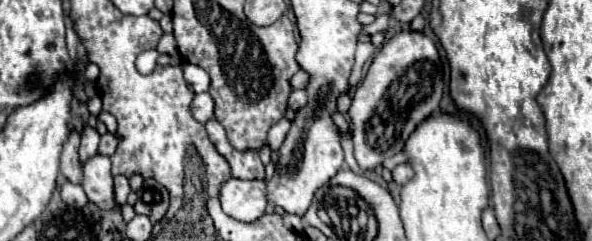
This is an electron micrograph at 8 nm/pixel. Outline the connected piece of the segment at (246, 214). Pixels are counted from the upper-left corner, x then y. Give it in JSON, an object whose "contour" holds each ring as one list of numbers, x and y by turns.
{"contour":[[230,179,220,189,220,201,226,215,250,223,266,211,266,185,264,181]]}

